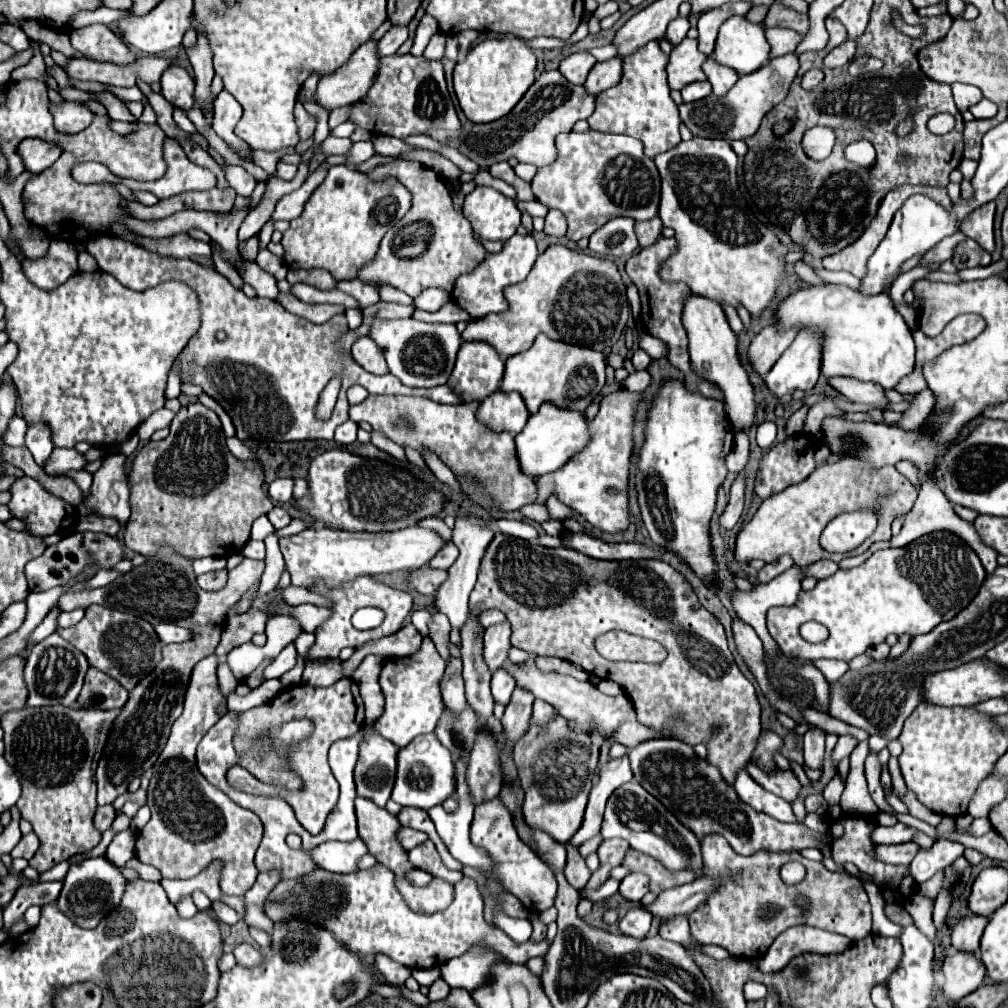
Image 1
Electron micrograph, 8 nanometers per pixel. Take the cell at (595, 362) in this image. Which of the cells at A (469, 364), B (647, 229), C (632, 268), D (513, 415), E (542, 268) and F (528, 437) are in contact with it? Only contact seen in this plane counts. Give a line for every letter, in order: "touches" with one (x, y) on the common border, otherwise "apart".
A: touches (503, 374)
B: apart
C: apart
D: touches (520, 395)
E: touches (560, 341)
F: touches (556, 405)

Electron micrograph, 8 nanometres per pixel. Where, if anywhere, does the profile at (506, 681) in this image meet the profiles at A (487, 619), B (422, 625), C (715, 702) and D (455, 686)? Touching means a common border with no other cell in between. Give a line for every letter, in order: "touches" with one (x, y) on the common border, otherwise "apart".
A: apart
B: apart
C: touches (490, 688)
D: apart

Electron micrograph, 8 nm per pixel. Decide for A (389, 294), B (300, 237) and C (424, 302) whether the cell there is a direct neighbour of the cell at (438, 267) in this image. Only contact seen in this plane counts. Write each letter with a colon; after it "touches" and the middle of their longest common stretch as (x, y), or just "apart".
A: touches (396, 289)
B: touches (396, 222)
C: touches (432, 287)

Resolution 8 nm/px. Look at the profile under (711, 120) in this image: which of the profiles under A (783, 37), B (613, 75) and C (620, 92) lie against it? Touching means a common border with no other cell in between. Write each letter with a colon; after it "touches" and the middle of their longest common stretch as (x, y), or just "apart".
A: touches (784, 54)
B: apart
C: touches (679, 114)

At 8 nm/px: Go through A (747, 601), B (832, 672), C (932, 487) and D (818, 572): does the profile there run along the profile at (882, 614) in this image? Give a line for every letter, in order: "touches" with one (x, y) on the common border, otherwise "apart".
A: touches (766, 618)
B: touches (831, 658)
C: touches (954, 535)
D: touches (829, 575)

